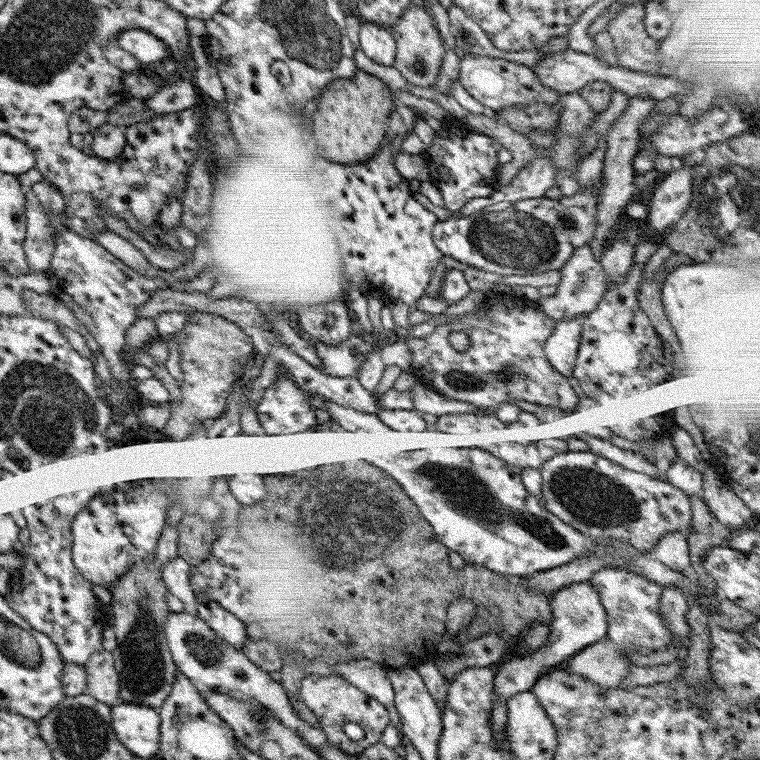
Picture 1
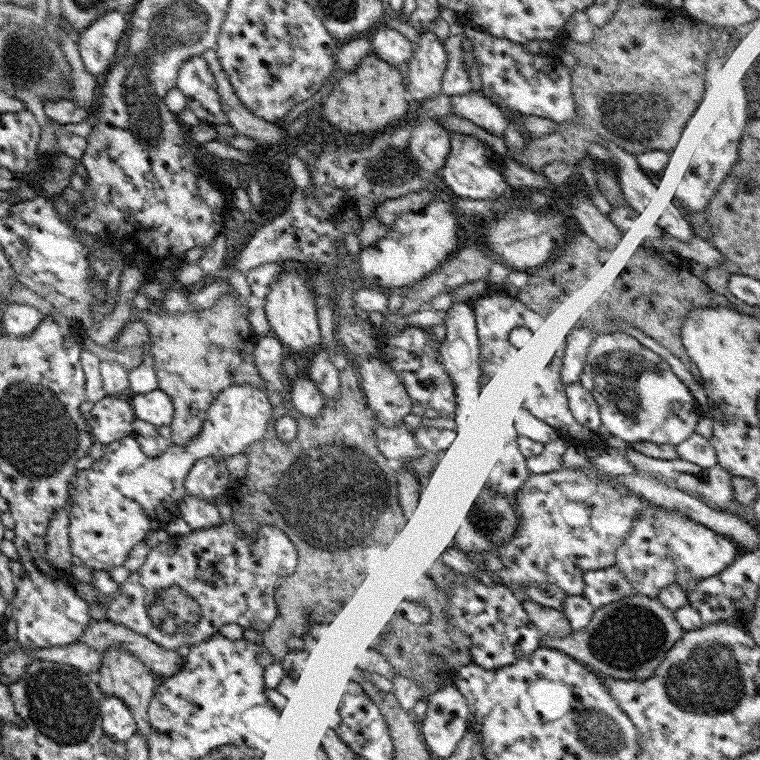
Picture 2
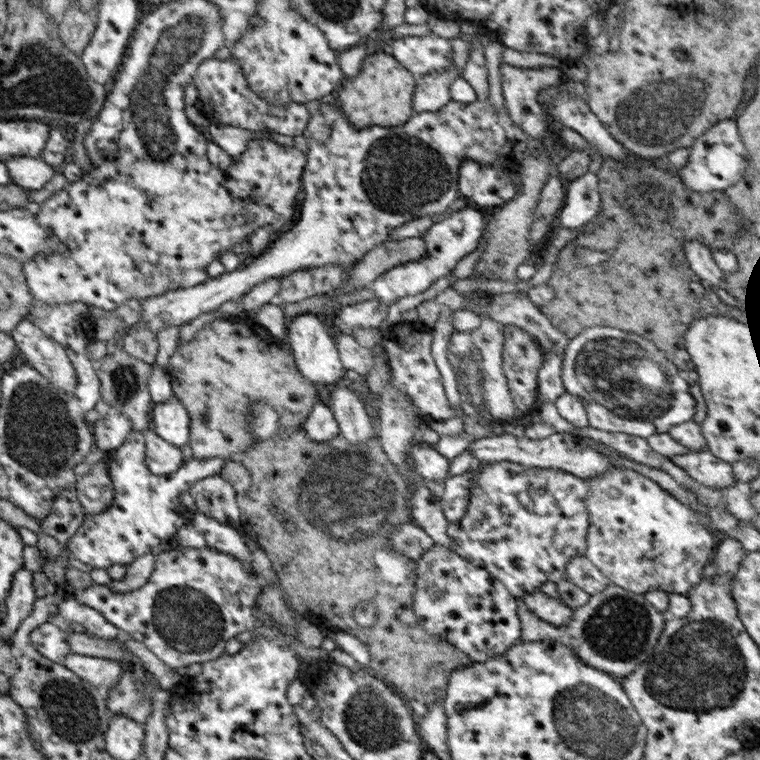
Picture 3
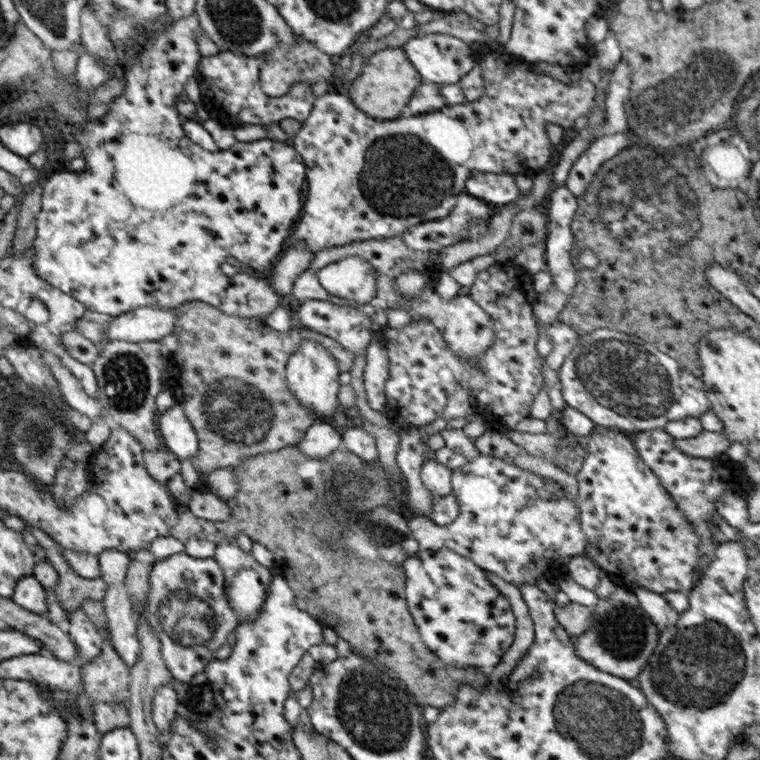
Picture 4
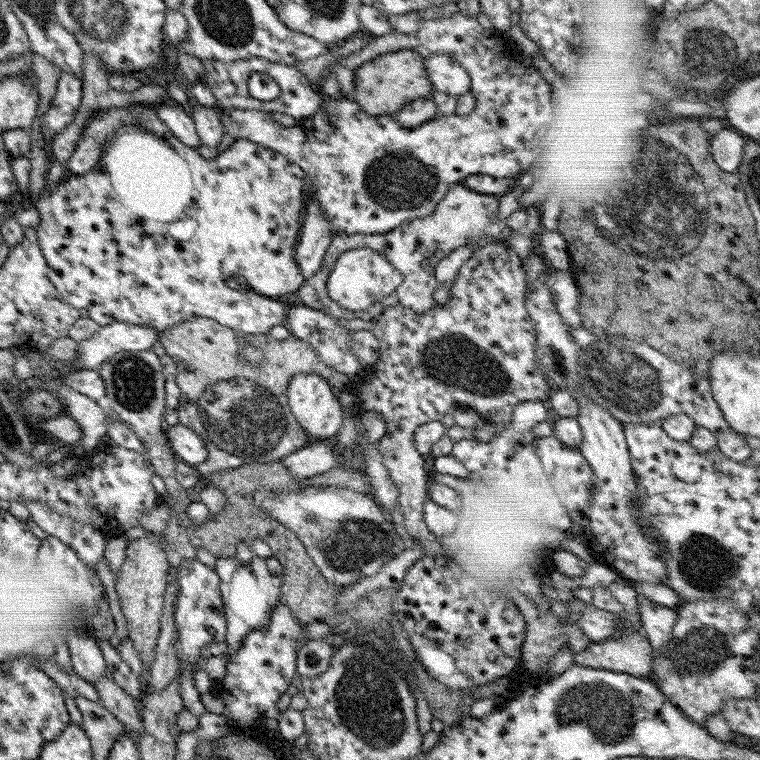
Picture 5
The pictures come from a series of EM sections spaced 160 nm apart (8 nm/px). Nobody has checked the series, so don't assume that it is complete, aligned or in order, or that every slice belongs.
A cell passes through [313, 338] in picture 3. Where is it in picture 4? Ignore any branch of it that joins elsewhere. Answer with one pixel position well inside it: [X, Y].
[312, 373]

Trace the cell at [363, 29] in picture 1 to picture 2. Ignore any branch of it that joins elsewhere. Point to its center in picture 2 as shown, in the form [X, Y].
[391, 46]

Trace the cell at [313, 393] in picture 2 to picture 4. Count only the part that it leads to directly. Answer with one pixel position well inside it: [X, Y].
[322, 439]

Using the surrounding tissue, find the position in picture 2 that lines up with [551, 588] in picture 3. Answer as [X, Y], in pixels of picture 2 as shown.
[566, 598]

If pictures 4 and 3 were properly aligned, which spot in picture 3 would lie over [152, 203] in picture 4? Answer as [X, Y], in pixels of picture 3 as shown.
[152, 203]

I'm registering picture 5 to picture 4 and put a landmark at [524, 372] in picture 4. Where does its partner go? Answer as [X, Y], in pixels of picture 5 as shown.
[518, 367]

